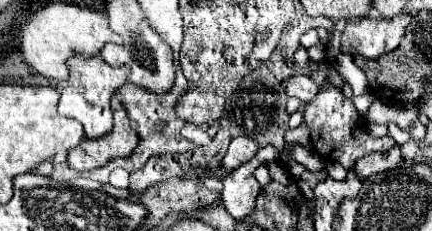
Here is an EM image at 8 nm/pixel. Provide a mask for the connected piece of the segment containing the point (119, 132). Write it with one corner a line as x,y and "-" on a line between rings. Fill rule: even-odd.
112,96
112,112
114,112
114,128
100,138
84,138
76,148
68,152
66,164
76,170
94,170
104,166
108,160
118,156
128,156
138,144
138,136
130,128
130,120
124,112
118,96

